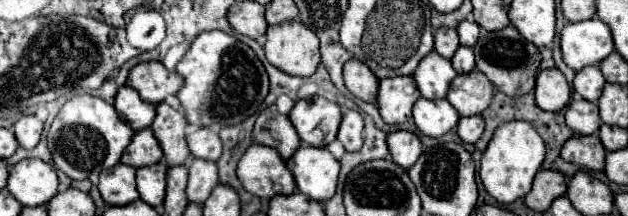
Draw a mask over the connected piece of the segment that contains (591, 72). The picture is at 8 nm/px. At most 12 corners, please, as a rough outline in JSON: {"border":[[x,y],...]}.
{"border":[[599,66],[577,72],[573,88],[589,102],[597,102],[605,78]]}

